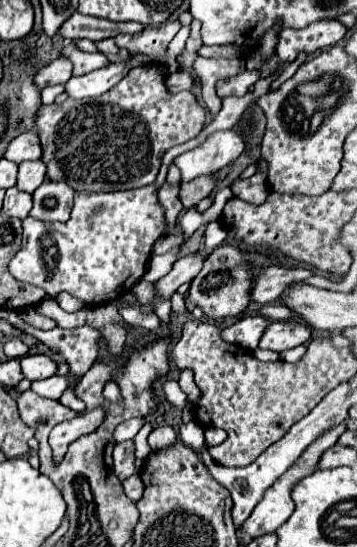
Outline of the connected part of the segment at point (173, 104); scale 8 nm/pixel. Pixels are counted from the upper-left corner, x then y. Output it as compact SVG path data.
M143 65L139 69L133 69L119 85L115 85L113 89L109 89L107 93L99 95L99 103L89 103L83 105L79 101L65 101L61 105L43 105L37 113L37 131L39 131L39 139L41 139L41 147L43 147L43 163L47 165L47 177L49 179L55 179L55 181L67 181L77 193L79 191L119 191L119 189L137 189L137 187L145 187L145 185L151 185L155 183L157 179L157 173L159 173L159 167L161 167L161 159L163 155L173 147L173 145L181 145L181 143L187 143L189 139L195 139L203 125L205 125L205 109L201 107L201 103L197 101L197 97L191 93L191 91L183 91L183 93L177 93L177 95L169 95L167 87L165 87L165 71L157 65Z

